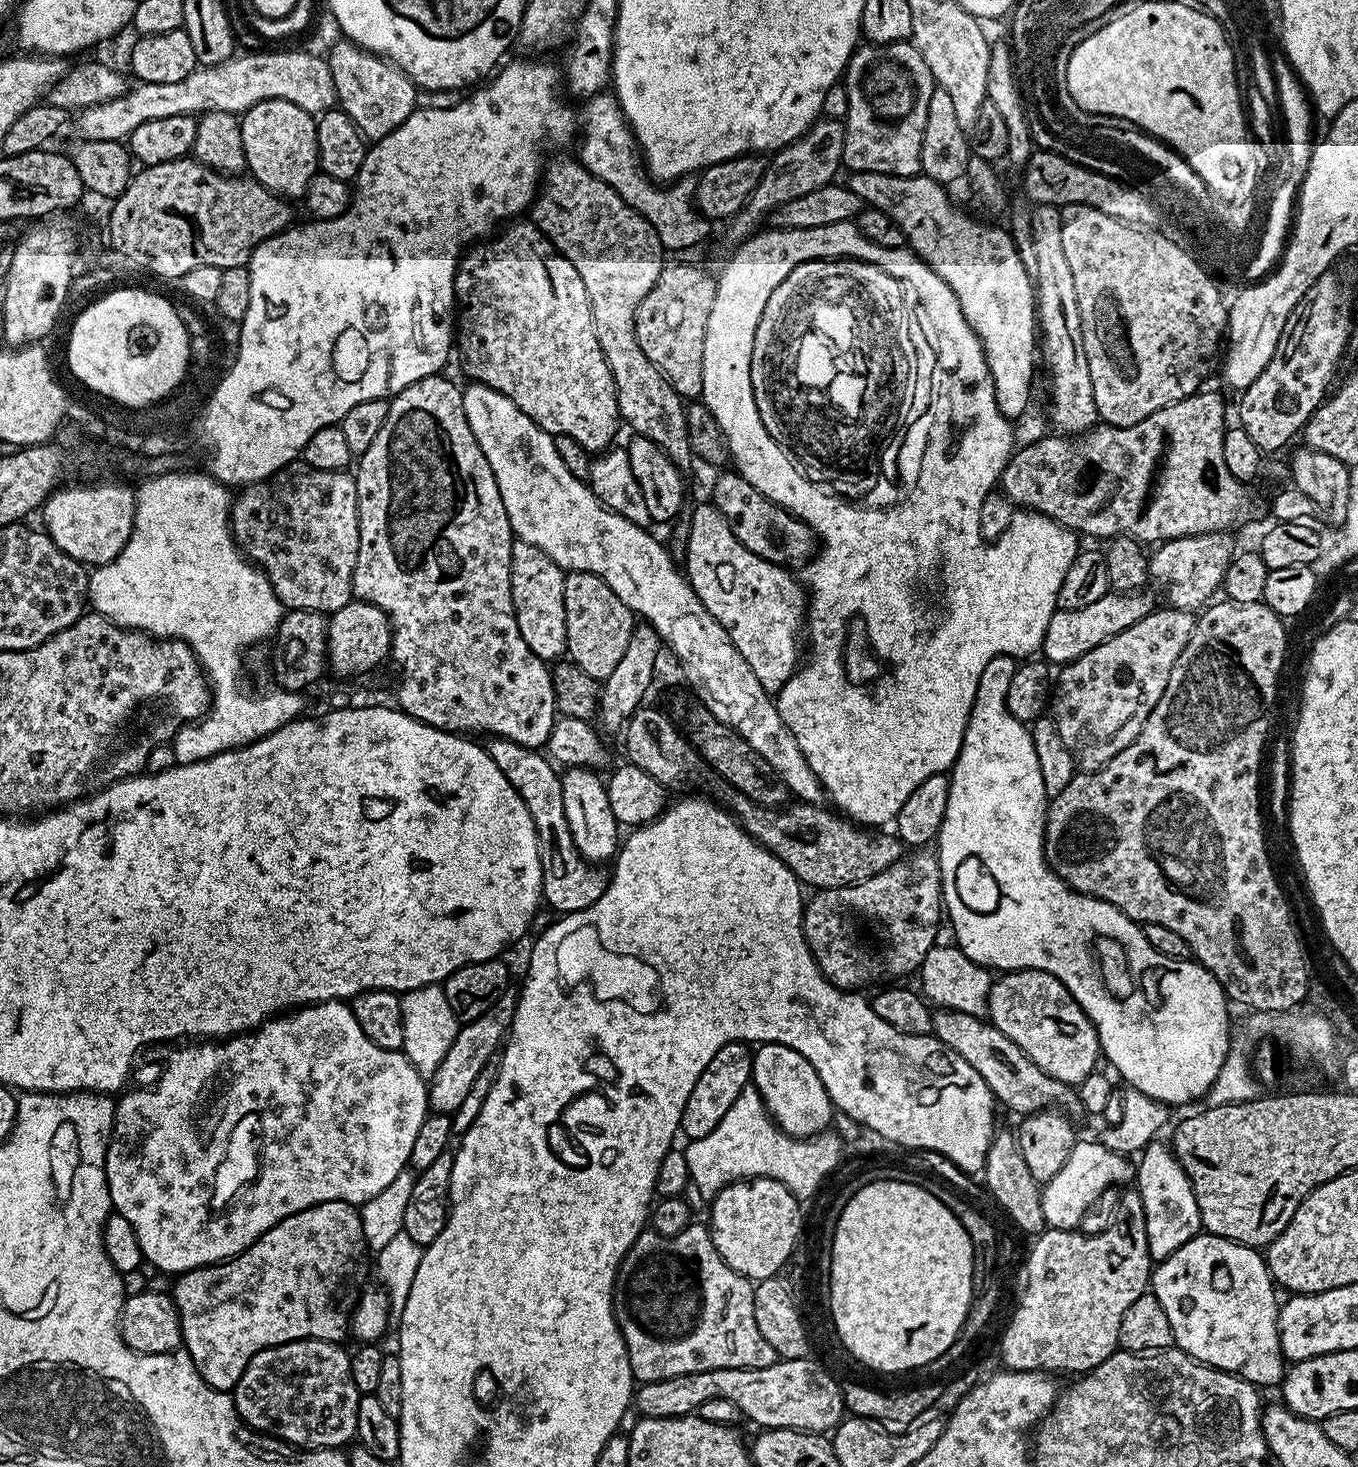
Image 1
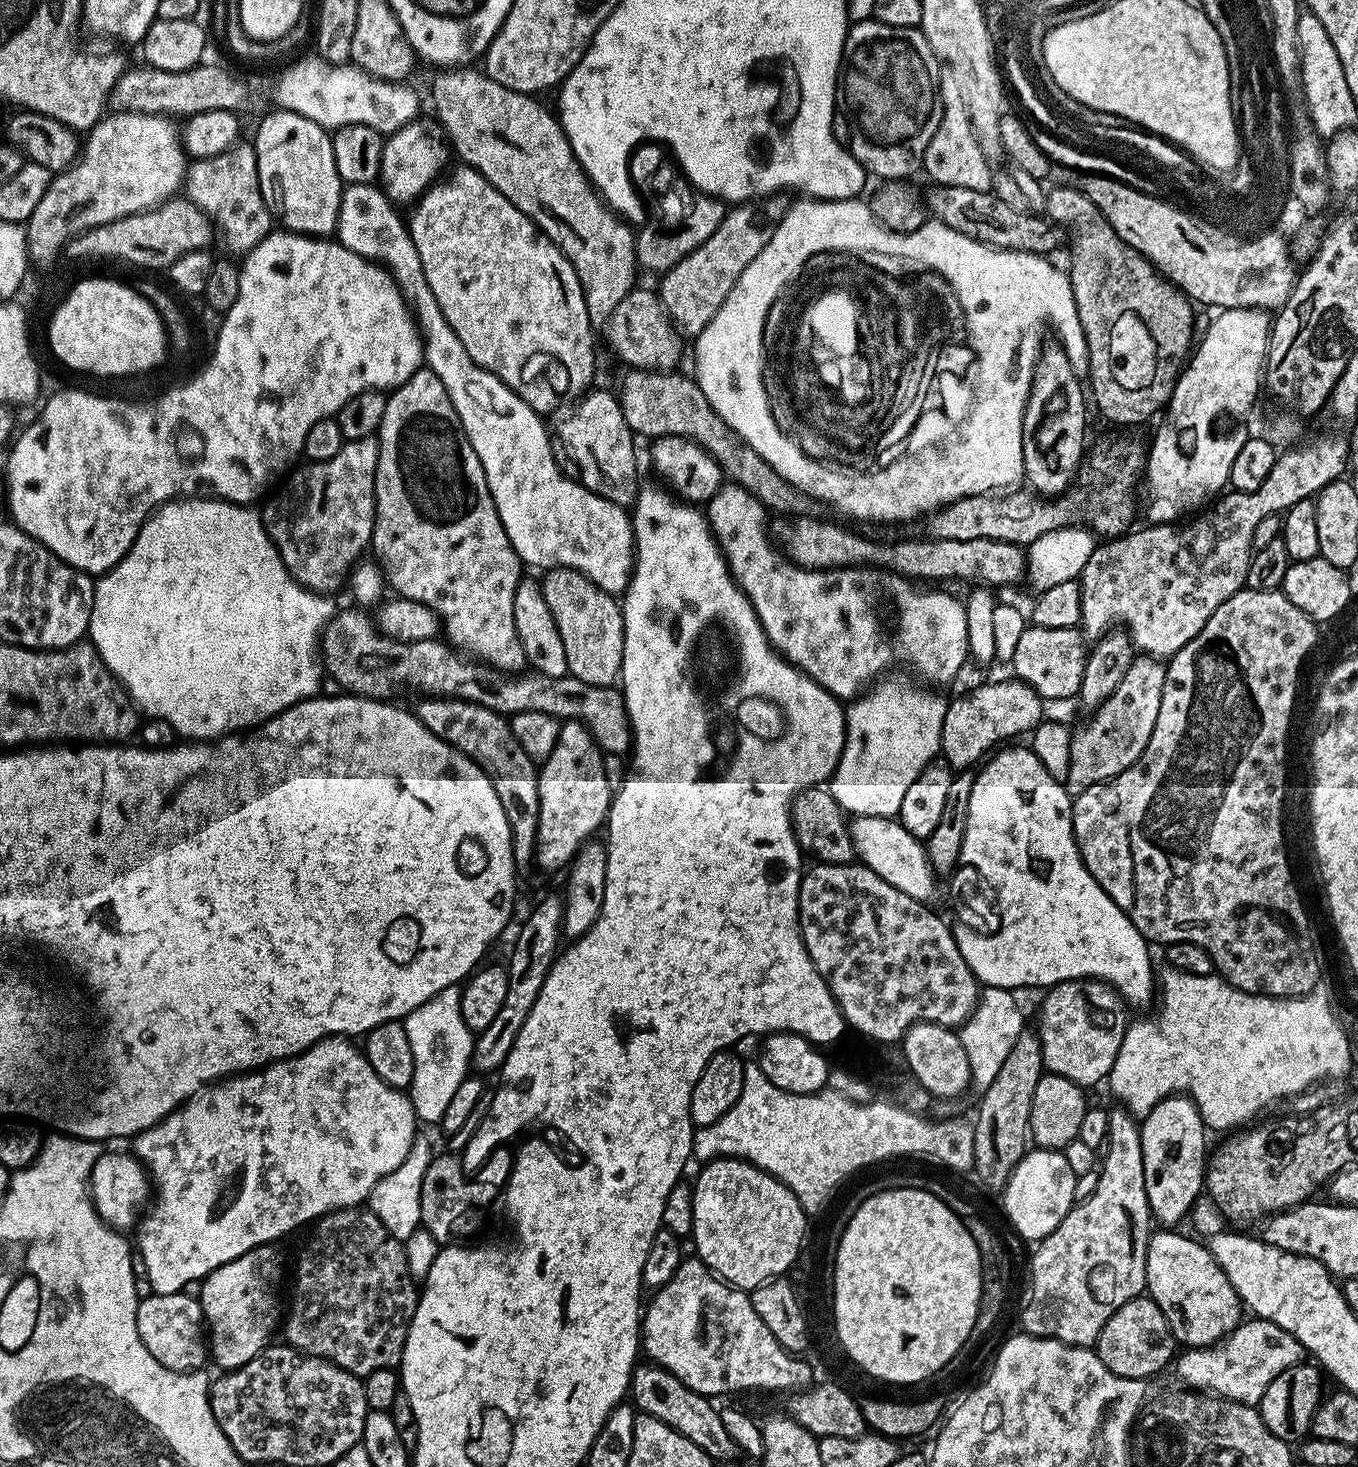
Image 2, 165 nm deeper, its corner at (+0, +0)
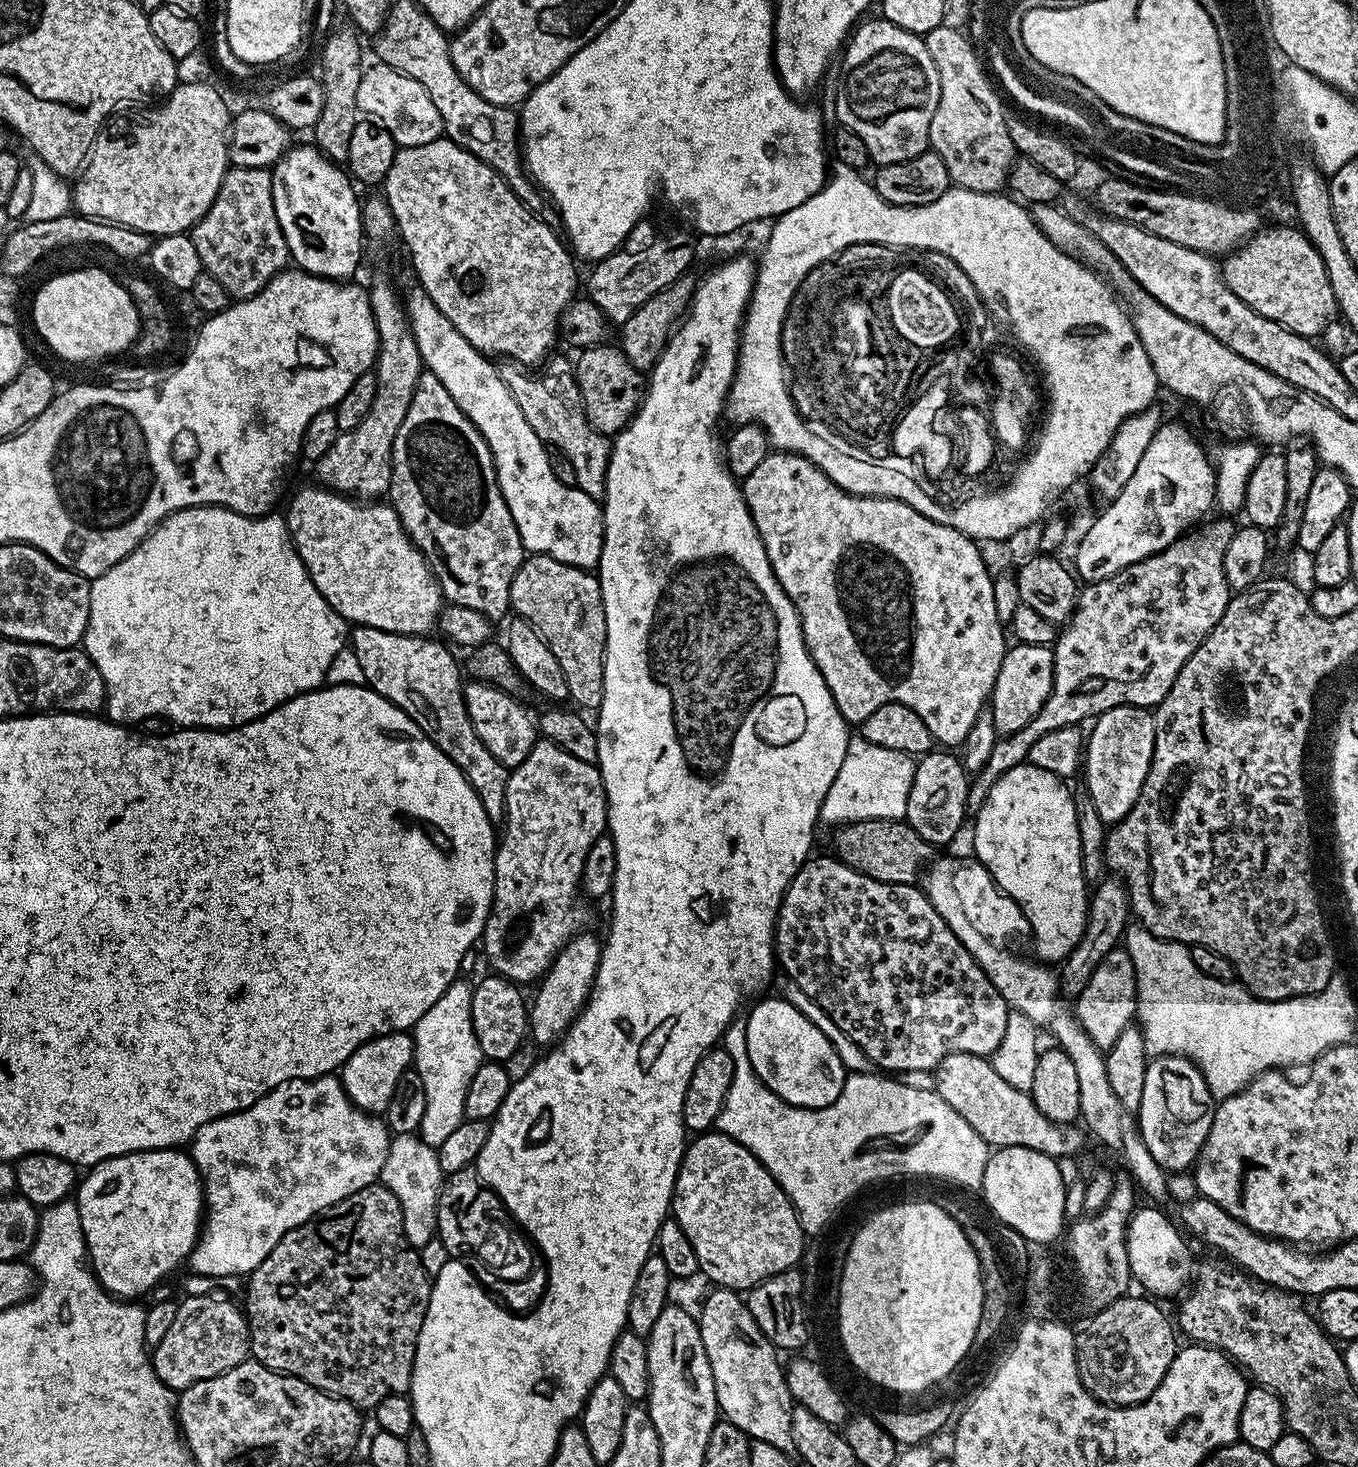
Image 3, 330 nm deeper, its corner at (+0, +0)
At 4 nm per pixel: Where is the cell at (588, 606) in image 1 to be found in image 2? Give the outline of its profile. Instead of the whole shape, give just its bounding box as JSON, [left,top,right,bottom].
[539,568,624,686]

